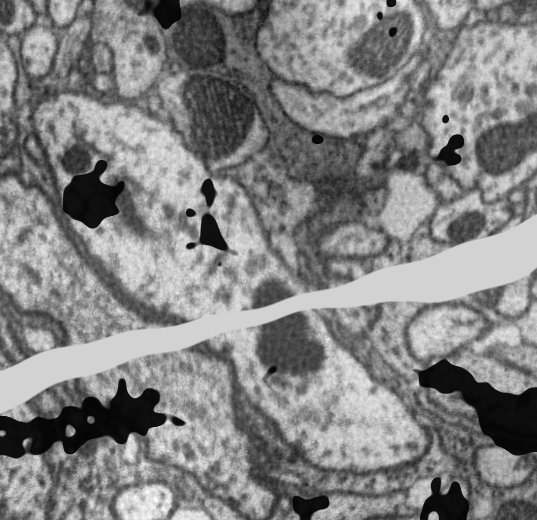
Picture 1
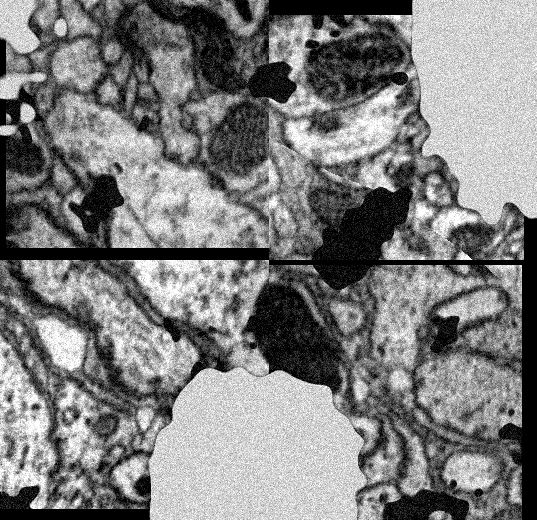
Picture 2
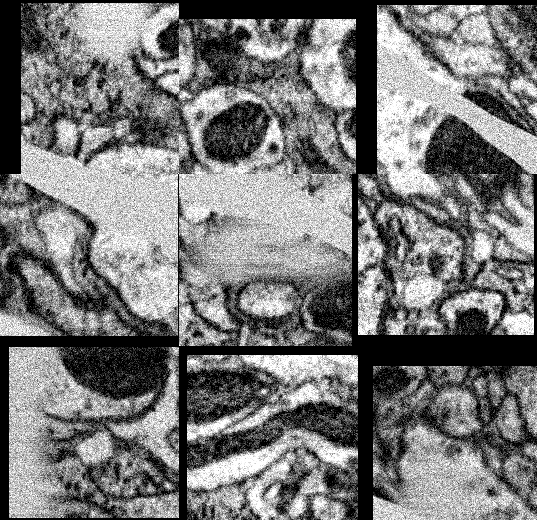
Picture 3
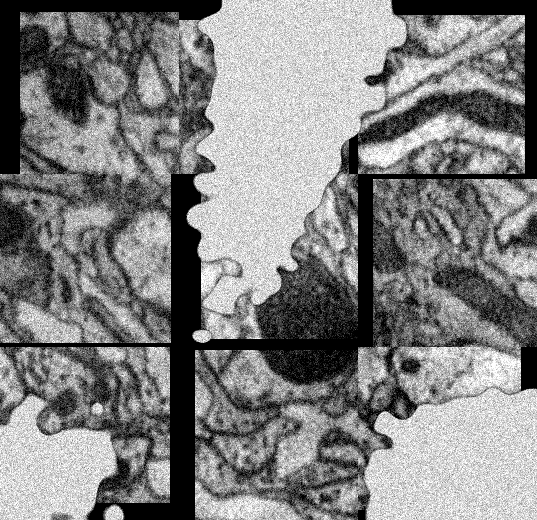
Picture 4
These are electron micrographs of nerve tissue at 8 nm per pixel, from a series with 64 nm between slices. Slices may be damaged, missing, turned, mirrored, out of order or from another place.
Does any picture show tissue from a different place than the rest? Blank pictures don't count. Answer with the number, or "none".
none

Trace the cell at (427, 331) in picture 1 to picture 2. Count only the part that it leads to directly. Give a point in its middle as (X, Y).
(469, 309)

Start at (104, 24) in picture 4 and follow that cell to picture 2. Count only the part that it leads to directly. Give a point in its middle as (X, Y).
(78, 23)

